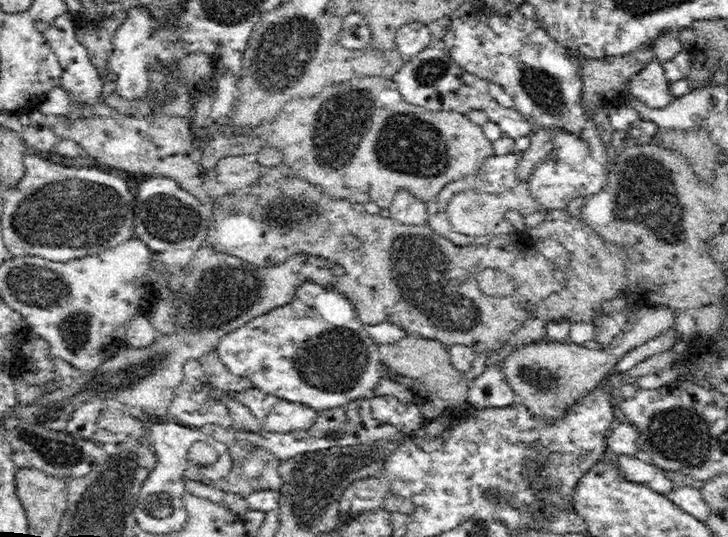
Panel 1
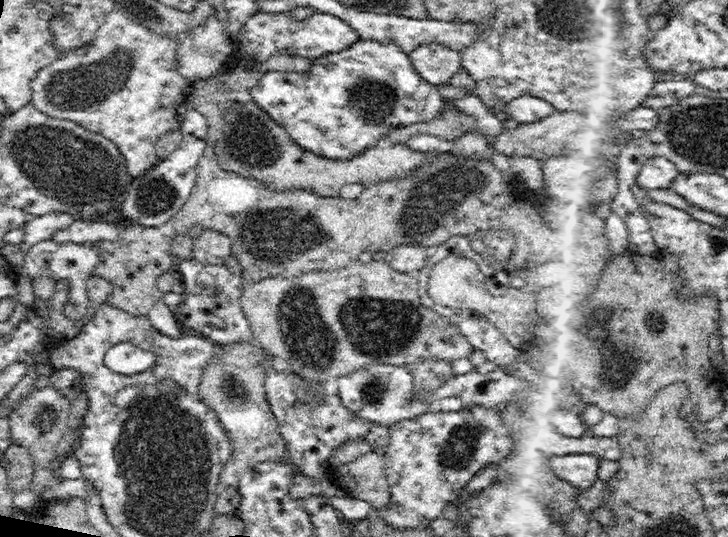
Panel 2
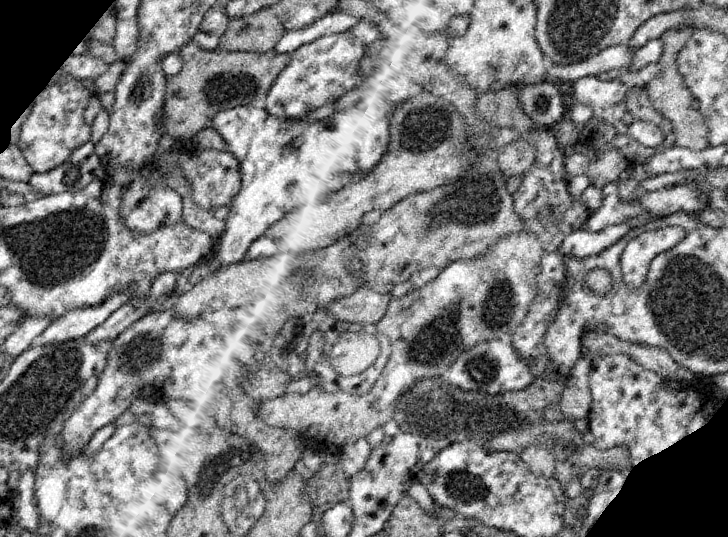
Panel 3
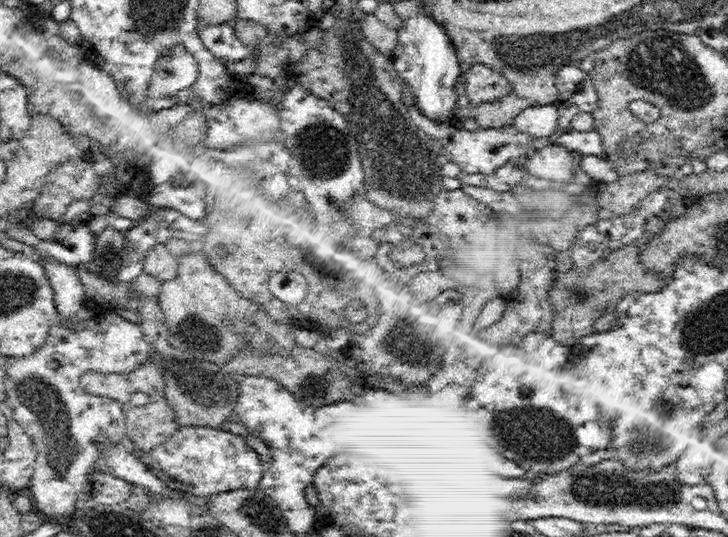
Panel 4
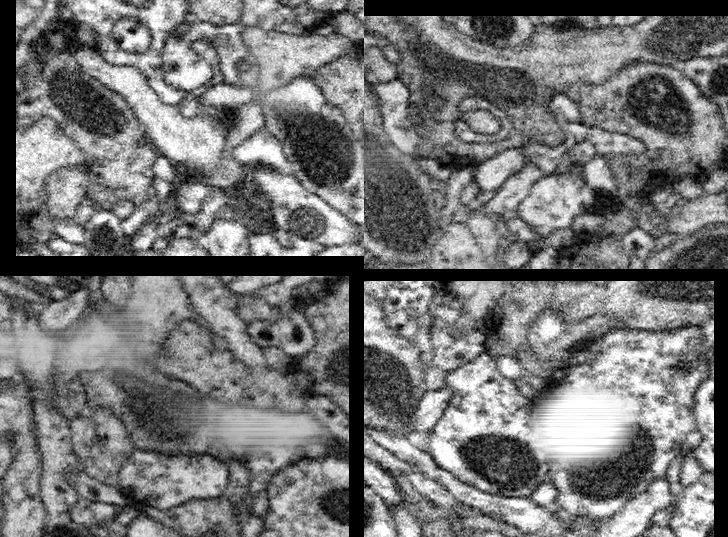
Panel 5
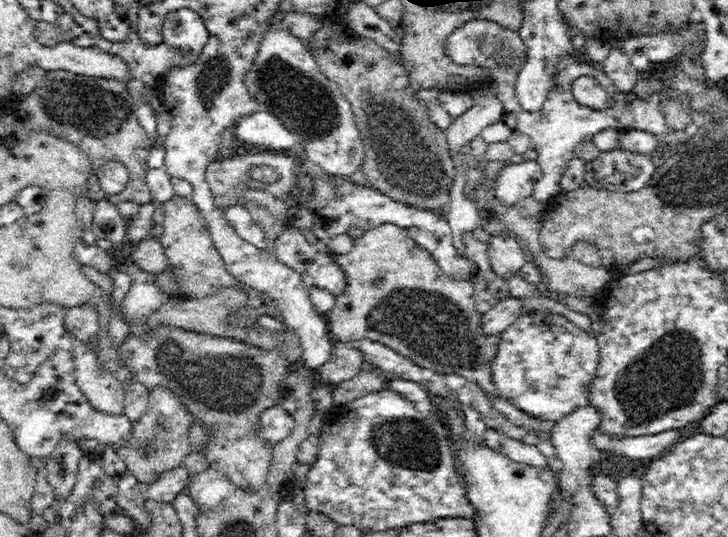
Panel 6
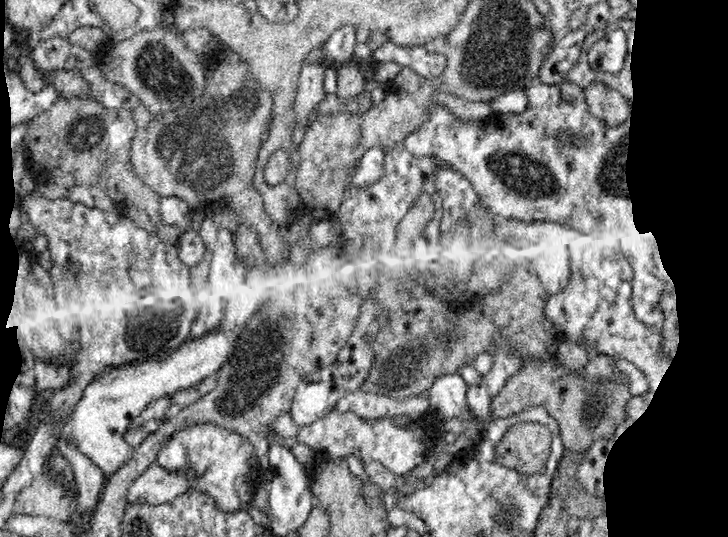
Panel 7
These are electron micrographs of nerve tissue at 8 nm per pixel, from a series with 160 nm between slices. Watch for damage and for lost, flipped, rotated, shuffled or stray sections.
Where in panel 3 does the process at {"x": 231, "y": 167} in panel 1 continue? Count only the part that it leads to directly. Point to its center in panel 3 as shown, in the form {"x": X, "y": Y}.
{"x": 513, "y": 160}

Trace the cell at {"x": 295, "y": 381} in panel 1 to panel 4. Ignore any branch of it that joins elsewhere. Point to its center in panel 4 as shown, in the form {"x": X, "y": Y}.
{"x": 301, "y": 437}

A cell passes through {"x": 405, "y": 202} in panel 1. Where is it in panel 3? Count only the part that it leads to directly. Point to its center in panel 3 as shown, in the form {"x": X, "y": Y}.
{"x": 364, "y": 306}

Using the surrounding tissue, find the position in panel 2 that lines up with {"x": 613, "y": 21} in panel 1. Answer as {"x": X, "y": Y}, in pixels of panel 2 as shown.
{"x": 536, "y": 518}

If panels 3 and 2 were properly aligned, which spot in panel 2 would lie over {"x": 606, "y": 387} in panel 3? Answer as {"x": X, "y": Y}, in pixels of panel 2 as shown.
{"x": 276, "y": 470}

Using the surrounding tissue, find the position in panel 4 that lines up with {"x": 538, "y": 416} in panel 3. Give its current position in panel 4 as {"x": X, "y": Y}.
{"x": 343, "y": 70}

